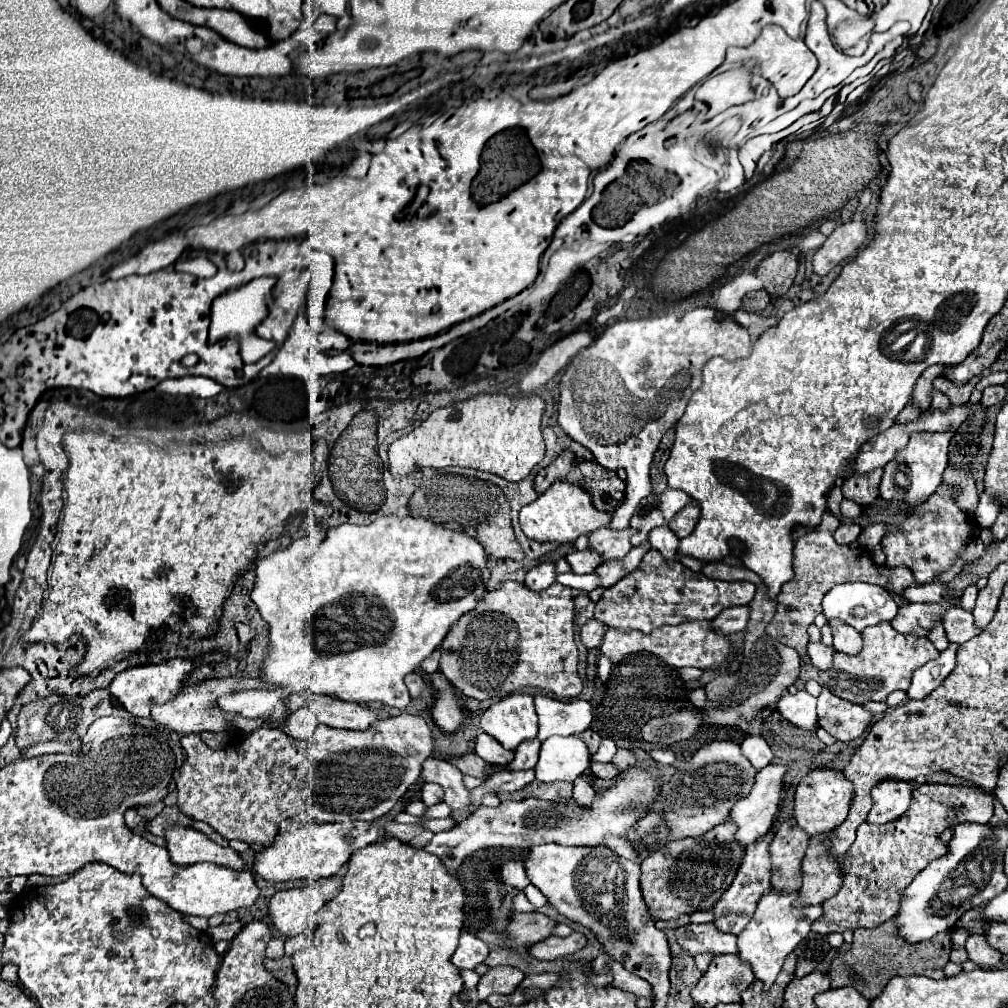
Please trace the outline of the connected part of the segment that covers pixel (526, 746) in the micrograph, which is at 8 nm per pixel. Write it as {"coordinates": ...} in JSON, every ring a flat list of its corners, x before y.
{"coordinates":[[539,737,529,739,529,741,523,741,515,749,515,759,505,769,511,769,511,771,517,771,517,769,533,769,535,763,537,763,539,747,541,747,541,739]]}

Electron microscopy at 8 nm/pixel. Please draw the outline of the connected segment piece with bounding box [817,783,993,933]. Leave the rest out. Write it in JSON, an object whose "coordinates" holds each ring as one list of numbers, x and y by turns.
{"coordinates":[[919,785,913,793,913,803,909,811,899,817,897,821,885,823,885,825,871,825,863,823,857,829,857,839,847,851,847,873,843,879,841,891,827,899,823,903,823,919,817,923,825,923,825,933,835,933,839,931,839,915,841,915,841,933,845,929,859,929,859,927,879,927,887,919,895,917,899,909,899,899,903,895,903,889,915,879,919,871,923,871,931,861,947,855,947,843,939,839,939,835,949,829,955,823,987,823,993,817,993,797,981,789,971,789,971,787,951,787,951,785]]}

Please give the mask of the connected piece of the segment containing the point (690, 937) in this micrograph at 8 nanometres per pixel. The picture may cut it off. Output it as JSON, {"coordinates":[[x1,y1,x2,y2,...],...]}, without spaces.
{"coordinates":[[705,923,705,925,685,925,675,929,677,935,677,943,689,951,691,955,699,955,699,953,715,953,715,955,723,955,723,953,737,953,737,937,725,931,719,931,713,923]]}

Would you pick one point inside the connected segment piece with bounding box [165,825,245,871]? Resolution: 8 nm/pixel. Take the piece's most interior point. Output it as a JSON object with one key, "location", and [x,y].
{"location":[187,846]}

